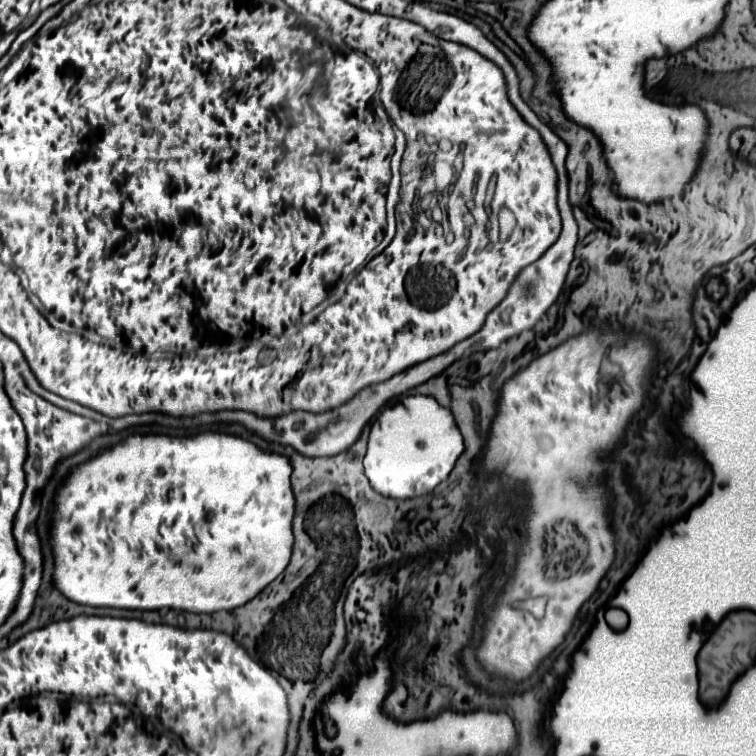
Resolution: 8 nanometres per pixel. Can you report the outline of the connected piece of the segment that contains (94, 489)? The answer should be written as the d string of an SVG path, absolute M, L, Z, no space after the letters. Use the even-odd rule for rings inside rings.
M202 432L190 438L130 434L118 444L100 450L94 458L74 466L64 478L64 484L58 486L54 494L54 510L48 528L52 556L54 556L54 574L52 574L54 584L58 592L68 600L94 608L120 608L120 610L172 608L194 614L214 614L218 610L240 608L252 598L256 598L290 564L292 546L294 546L292 516L296 508L290 474L292 474L292 464L286 456L276 452L264 452L240 436L230 436L220 432Z

